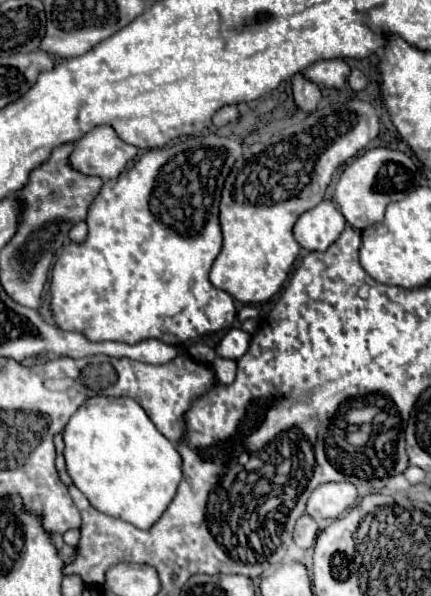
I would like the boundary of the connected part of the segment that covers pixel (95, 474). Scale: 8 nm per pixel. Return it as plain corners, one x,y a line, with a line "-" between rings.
89,397
65,425
63,441
67,473
97,511
149,529
175,497
181,481
181,457
137,401

